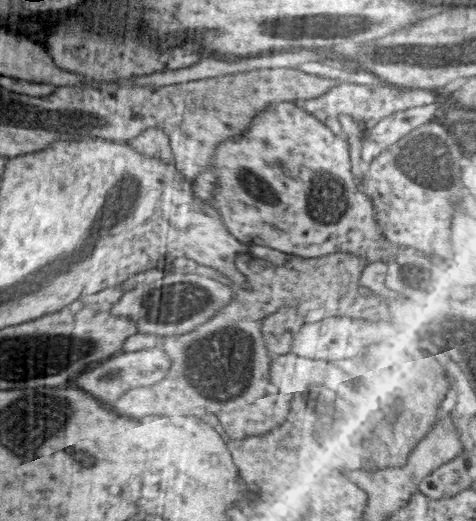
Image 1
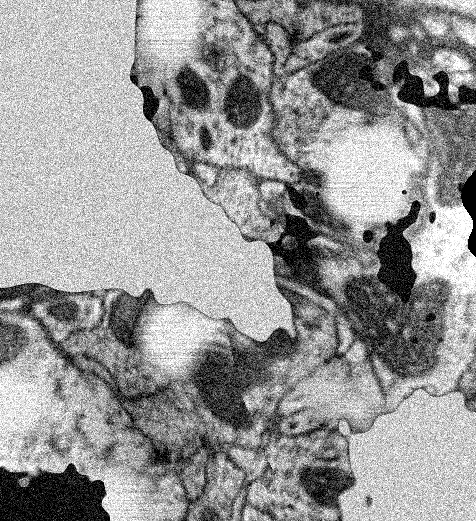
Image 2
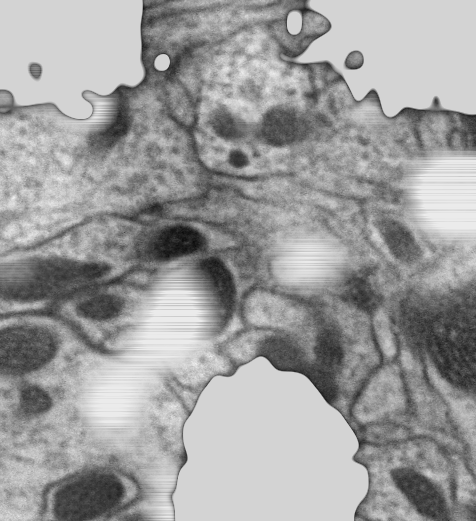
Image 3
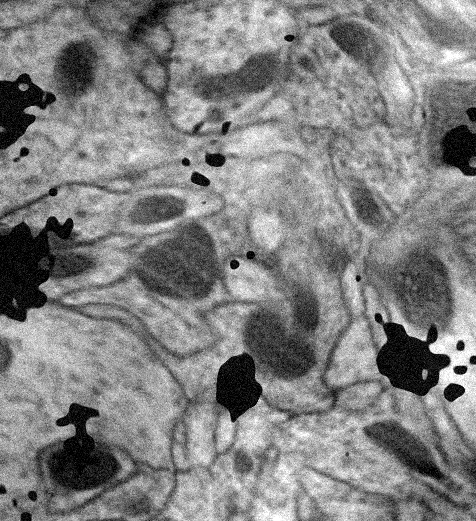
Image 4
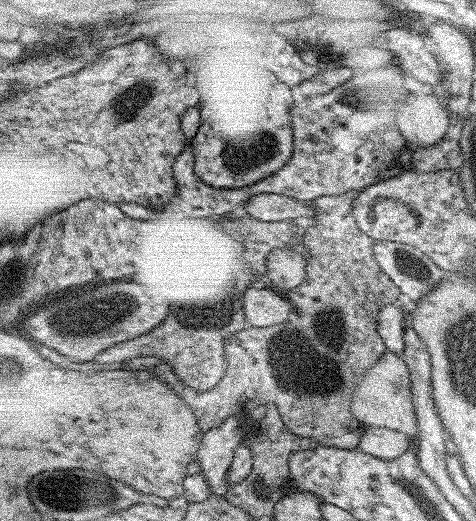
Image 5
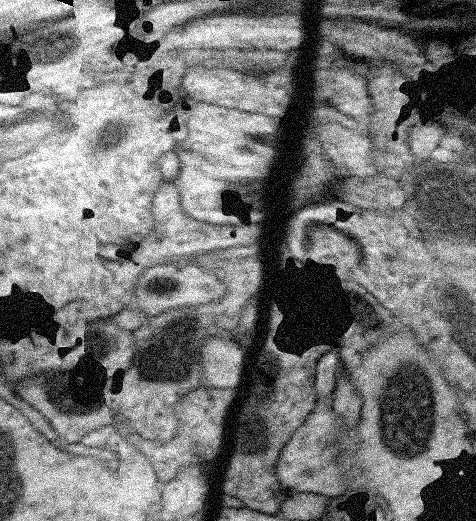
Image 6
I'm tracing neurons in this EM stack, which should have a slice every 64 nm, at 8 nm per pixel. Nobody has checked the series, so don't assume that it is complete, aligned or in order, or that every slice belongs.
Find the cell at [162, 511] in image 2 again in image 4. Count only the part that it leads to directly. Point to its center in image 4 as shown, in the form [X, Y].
[202, 424]

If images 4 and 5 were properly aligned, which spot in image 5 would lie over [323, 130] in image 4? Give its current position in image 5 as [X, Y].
[342, 196]

